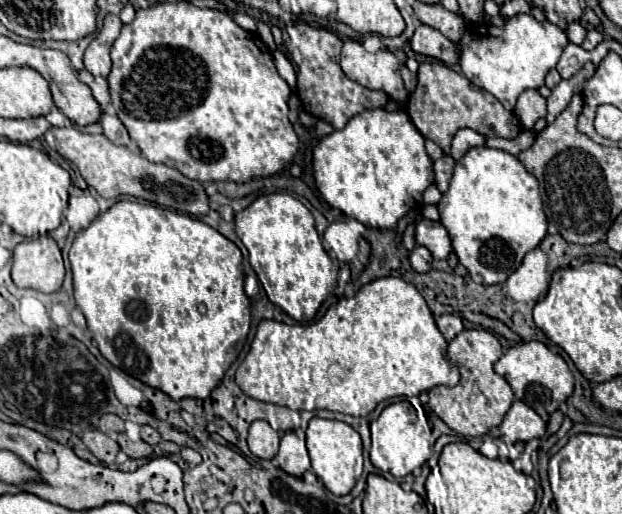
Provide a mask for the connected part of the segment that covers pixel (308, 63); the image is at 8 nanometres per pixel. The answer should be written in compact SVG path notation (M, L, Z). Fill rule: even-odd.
M300 22L300 24L284 28L284 46L288 50L290 60L296 64L300 102L302 102L304 110L310 112L312 116L332 124L338 130L338 128L344 128L346 122L360 112L364 112L368 108L386 106L386 102L388 102L386 92L368 90L368 88L360 86L358 82L346 78L346 74L342 72L342 68L338 64L342 40L336 34L332 34L328 30L318 30L318 28L312 28L312 26Z

